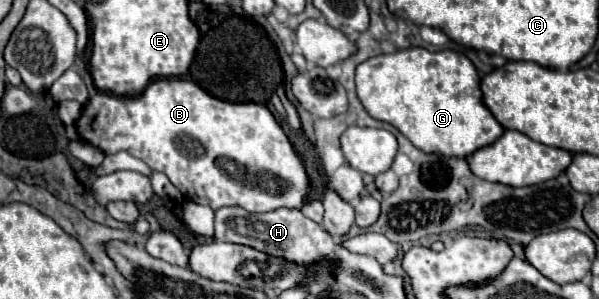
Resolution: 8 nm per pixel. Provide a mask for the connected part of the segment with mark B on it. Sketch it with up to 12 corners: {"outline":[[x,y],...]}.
{"outline":[[195,82],[95,94],[79,136],[191,202],[301,208],[273,114]]}

